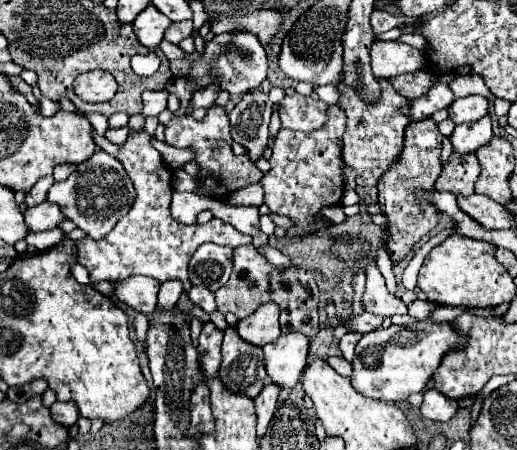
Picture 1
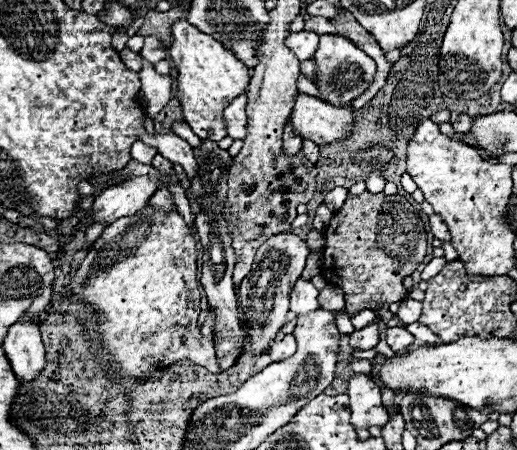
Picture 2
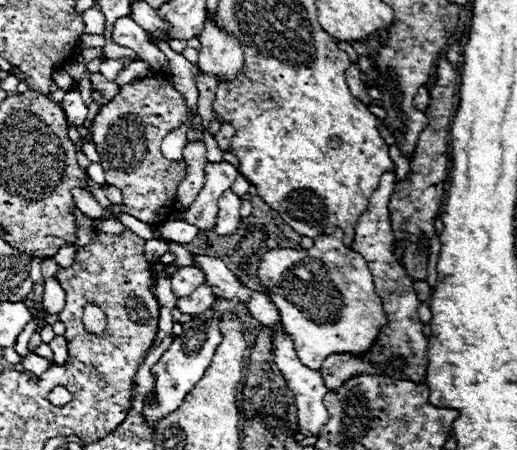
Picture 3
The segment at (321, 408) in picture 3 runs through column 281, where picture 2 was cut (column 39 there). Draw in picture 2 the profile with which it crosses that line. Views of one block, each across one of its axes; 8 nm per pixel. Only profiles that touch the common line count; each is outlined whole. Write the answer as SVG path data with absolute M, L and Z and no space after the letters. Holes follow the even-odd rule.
M22 316L10 326L8 336L4 338L4 350L16 378L30 380L38 376L38 370L42 370L46 364L38 322L30 320L28 316Z

